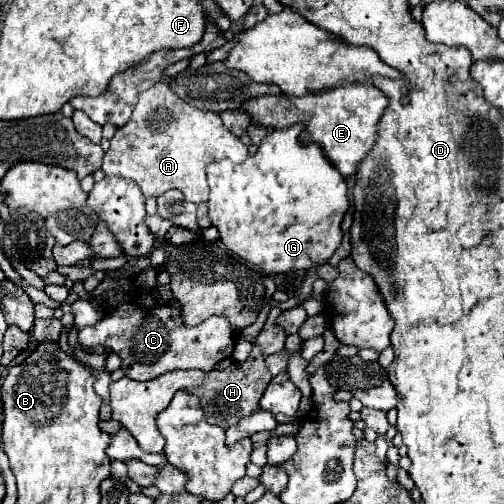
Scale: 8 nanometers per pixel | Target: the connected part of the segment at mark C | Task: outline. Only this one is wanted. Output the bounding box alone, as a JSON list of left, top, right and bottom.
[79,301,235,381]

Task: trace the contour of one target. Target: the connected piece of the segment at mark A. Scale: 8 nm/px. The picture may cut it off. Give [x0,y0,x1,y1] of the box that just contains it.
[103,81,247,203]

